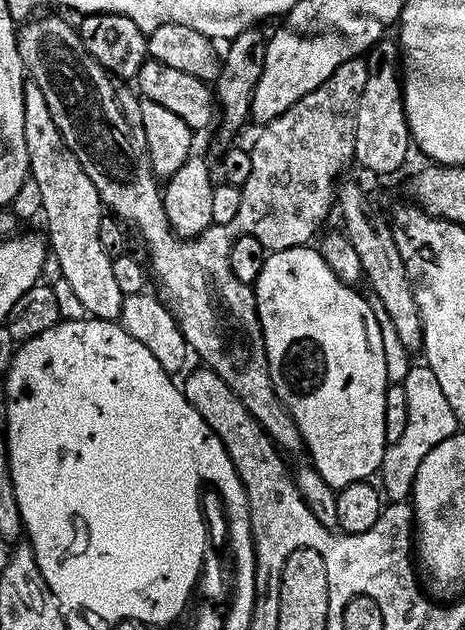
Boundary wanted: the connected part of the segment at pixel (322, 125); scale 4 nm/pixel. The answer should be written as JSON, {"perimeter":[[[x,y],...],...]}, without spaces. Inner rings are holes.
{"perimeter":[[[44,16],[36,17],[34,20],[26,23],[26,25],[24,25],[22,27],[22,29],[20,29],[18,31],[19,55],[21,56],[21,60],[23,61],[23,69],[25,71],[26,77],[28,79],[30,79],[30,81],[35,82],[37,84],[37,88],[41,88],[41,93],[42,93],[42,95],[45,96],[45,100],[49,104],[49,112],[53,112],[53,124],[57,124],[57,132],[61,132],[61,136],[65,140],[65,144],[69,148],[69,152],[73,152],[73,156],[77,156],[77,160],[81,164],[81,168],[85,168],[85,176],[89,176],[89,180],[93,180],[93,188],[97,188],[97,192],[101,196],[101,200],[103,201],[104,207],[106,207],[106,209],[108,211],[110,211],[110,213],[112,215],[114,215],[114,217],[117,218],[119,220],[119,222],[126,224],[128,227],[130,227],[131,230],[132,230],[132,228],[135,229],[136,232],[139,233],[141,237],[143,237],[143,242],[145,245],[147,245],[147,254],[149,257],[151,257],[151,266],[149,264],[150,273],[153,275],[153,278],[154,278],[153,273],[155,273],[155,278],[157,281],[159,281],[160,288],[163,289],[163,291],[161,291],[161,294],[162,294],[162,297],[164,299],[166,299],[167,308],[168,308],[168,310],[170,310],[172,316],[174,316],[175,323],[177,323],[178,326],[181,328],[181,332],[185,336],[185,340],[187,341],[188,347],[190,347],[190,349],[193,351],[194,357],[196,354],[196,356],[199,357],[201,361],[203,361],[200,363],[202,363],[202,365],[204,367],[206,367],[206,369],[211,370],[217,376],[221,376],[221,380],[225,383],[225,385],[228,386],[228,388],[231,389],[232,392],[234,392],[236,394],[236,396],[238,396],[238,398],[241,400],[241,404],[245,404],[245,408],[249,408],[249,412],[261,424],[261,428],[263,429],[263,431],[266,432],[266,434],[268,434],[268,436],[270,436],[271,441],[275,443],[276,447],[278,447],[278,449],[280,451],[282,451],[282,453],[284,455],[290,456],[290,454],[299,454],[299,453],[302,455],[305,450],[303,434],[297,428],[297,424],[295,423],[295,421],[293,421],[291,419],[290,414],[288,414],[287,410],[283,407],[283,401],[277,396],[277,392],[275,391],[275,385],[273,384],[273,380],[271,379],[271,369],[269,368],[269,360],[267,359],[267,349],[265,348],[265,340],[263,339],[263,329],[261,328],[261,320],[259,319],[259,309],[257,308],[257,300],[255,299],[255,291],[254,291],[254,289],[252,289],[252,287],[246,286],[245,284],[241,284],[241,280],[237,280],[232,275],[231,252],[235,248],[236,241],[240,238],[256,238],[256,240],[258,240],[258,242],[263,246],[264,250],[270,252],[271,254],[276,254],[277,252],[285,252],[286,250],[292,250],[293,248],[301,248],[302,246],[311,246],[312,243],[314,243],[313,240],[315,238],[315,233],[317,233],[318,230],[321,229],[322,226],[326,224],[327,217],[330,216],[331,210],[332,210],[332,214],[333,214],[333,211],[336,209],[337,191],[341,185],[341,179],[339,179],[339,173],[342,172],[343,166],[347,166],[349,164],[352,165],[352,163],[355,162],[355,145],[357,144],[357,112],[361,108],[361,96],[365,96],[365,84],[369,84],[369,68],[367,67],[366,61],[364,61],[363,58],[354,58],[353,60],[349,60],[345,64],[341,64],[341,68],[337,68],[337,72],[333,72],[333,76],[329,79],[328,82],[326,82],[325,84],[321,84],[321,88],[317,88],[317,92],[313,92],[309,96],[305,96],[305,100],[301,100],[300,102],[298,102],[298,104],[296,106],[294,106],[293,108],[289,108],[289,112],[285,112],[277,120],[273,120],[272,122],[266,123],[266,125],[264,125],[262,127],[262,129],[260,129],[263,131],[260,132],[259,139],[257,139],[255,142],[255,147],[253,147],[253,148],[250,147],[250,150],[249,150],[249,153],[250,153],[250,156],[251,156],[252,162],[253,162],[253,174],[250,177],[247,186],[241,190],[241,197],[239,200],[239,211],[237,212],[237,220],[233,220],[233,224],[231,226],[215,226],[214,228],[208,230],[207,233],[204,234],[203,237],[201,237],[201,238],[197,238],[194,240],[184,240],[184,239],[180,238],[179,235],[176,234],[174,230],[171,229],[171,225],[169,224],[169,220],[167,219],[167,213],[165,212],[165,204],[163,203],[163,190],[161,189],[161,182],[160,182],[160,179],[156,178],[156,176],[154,174],[154,170],[150,164],[150,154],[147,151],[147,142],[146,142],[146,138],[145,138],[145,127],[142,124],[142,108],[140,106],[140,103],[141,103],[140,99],[138,97],[136,97],[136,95],[134,93],[132,93],[133,95],[131,95],[129,91],[118,90],[118,88],[115,87],[115,86],[118,86],[116,79],[112,78],[111,75],[107,73],[107,71],[103,70],[101,68],[101,66],[99,64],[97,64],[97,62],[95,60],[93,60],[93,56],[89,56],[89,52],[83,46],[83,42],[79,38],[78,29],[76,29],[76,27],[74,25],[70,26],[70,24],[67,23],[66,20],[63,18],[43,18],[43,17]]]}

